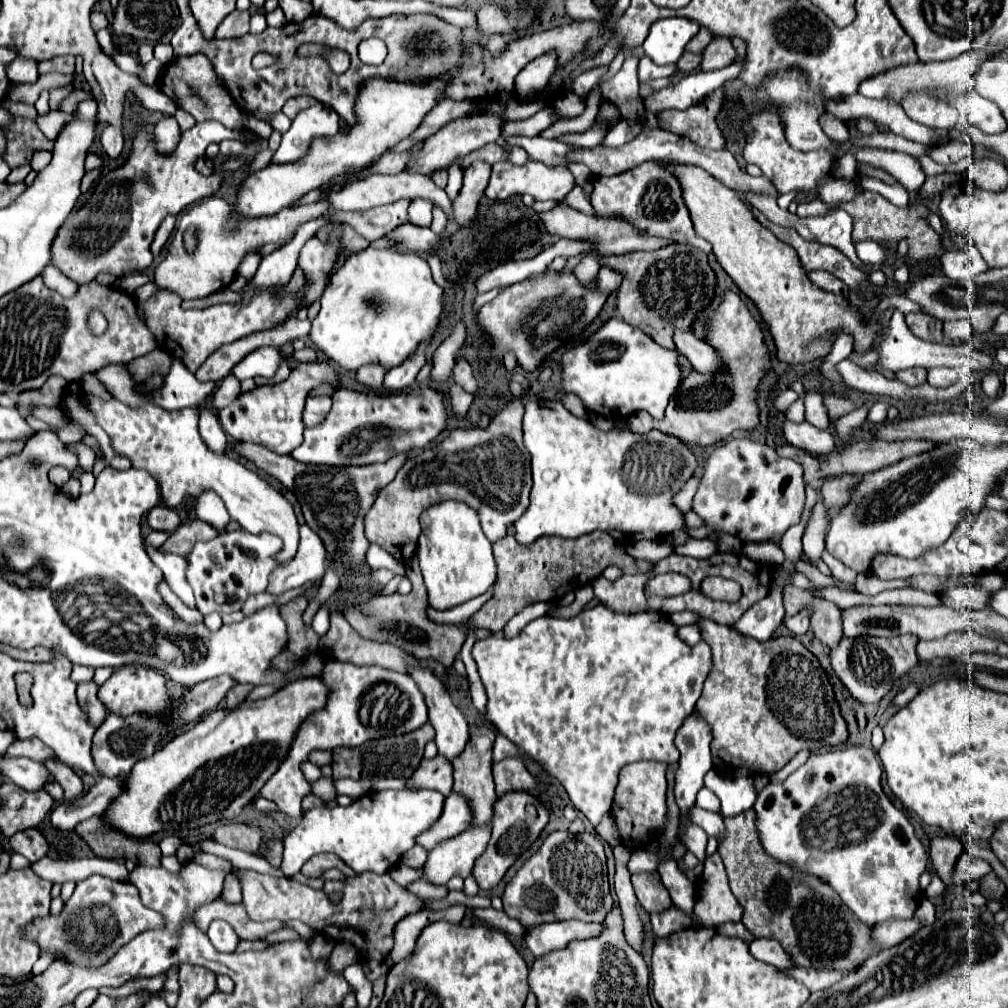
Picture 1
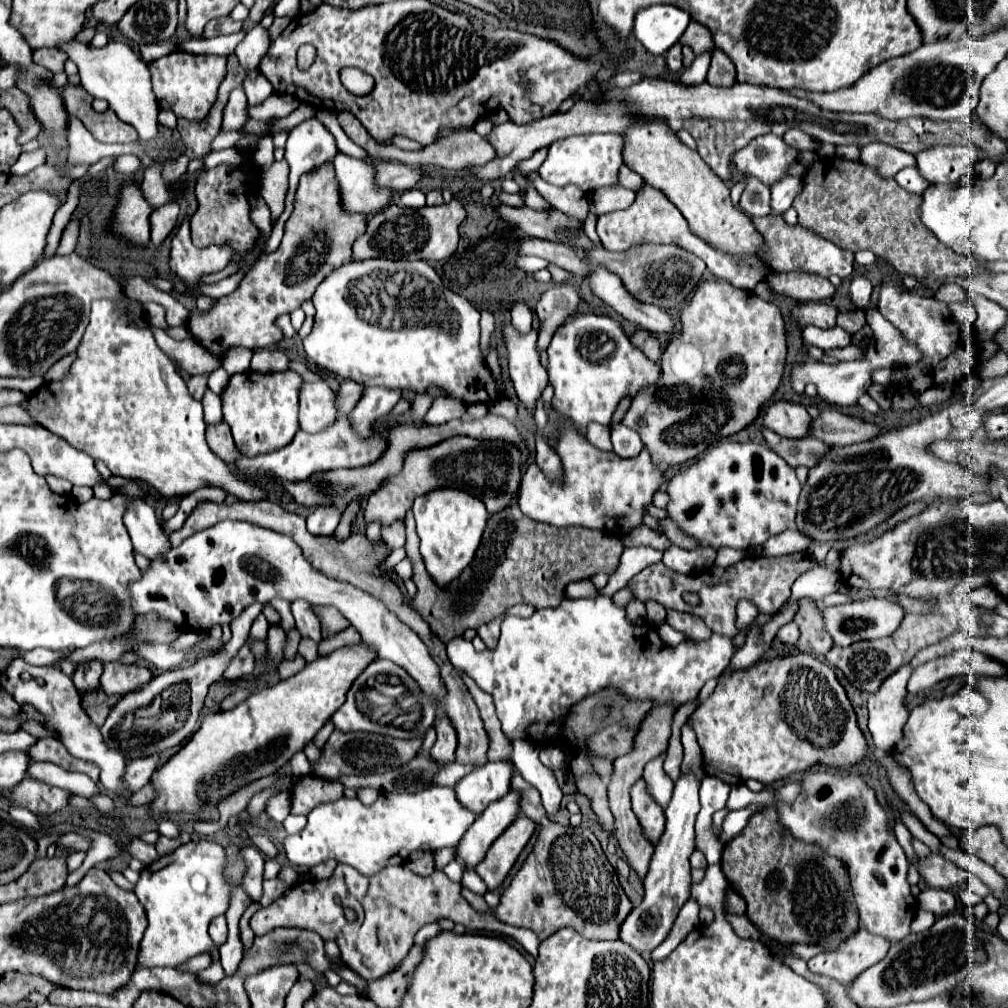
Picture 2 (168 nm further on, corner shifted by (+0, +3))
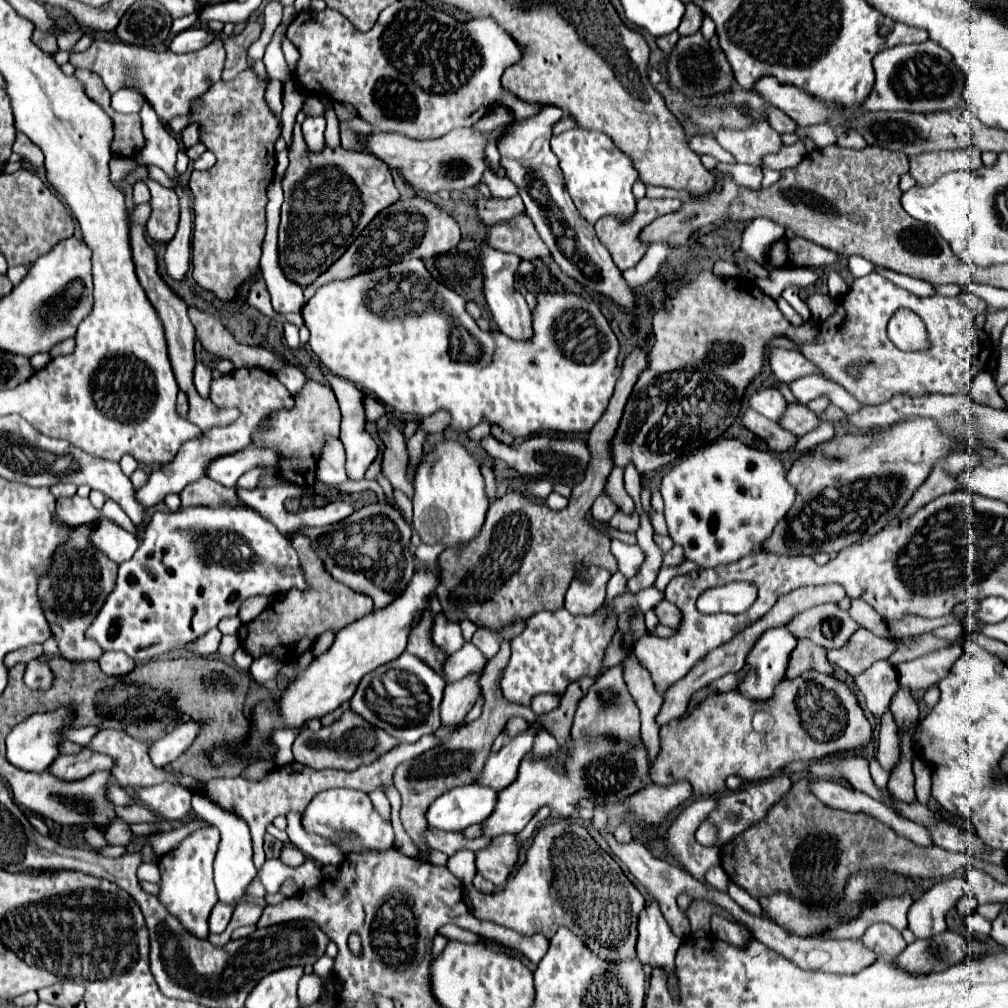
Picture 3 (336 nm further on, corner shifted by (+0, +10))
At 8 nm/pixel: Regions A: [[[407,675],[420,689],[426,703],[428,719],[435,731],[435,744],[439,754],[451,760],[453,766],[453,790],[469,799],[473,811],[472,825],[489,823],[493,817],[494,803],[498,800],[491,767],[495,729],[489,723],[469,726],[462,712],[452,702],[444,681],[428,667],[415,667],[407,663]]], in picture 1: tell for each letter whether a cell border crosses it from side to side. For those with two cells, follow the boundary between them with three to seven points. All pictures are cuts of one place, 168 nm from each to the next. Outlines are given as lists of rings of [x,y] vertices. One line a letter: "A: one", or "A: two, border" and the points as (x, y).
A: two, border (469, 726), (466, 744), (452, 761)

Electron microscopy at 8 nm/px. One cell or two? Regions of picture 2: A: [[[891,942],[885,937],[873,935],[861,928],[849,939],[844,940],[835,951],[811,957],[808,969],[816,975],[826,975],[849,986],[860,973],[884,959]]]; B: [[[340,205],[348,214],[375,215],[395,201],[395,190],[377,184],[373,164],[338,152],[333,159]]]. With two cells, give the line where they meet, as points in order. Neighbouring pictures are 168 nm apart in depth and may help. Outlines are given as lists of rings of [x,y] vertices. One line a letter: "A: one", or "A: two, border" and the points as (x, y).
A: one
B: one

